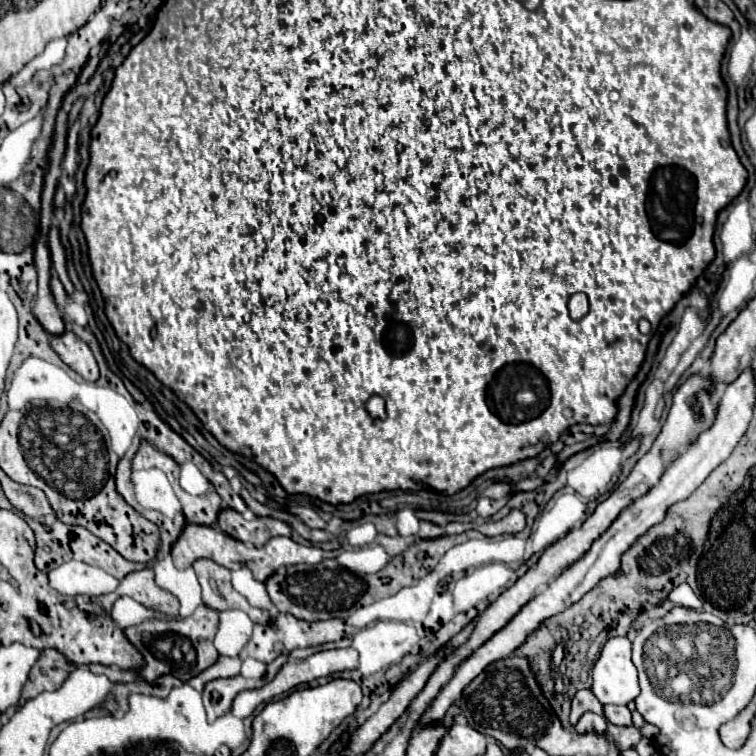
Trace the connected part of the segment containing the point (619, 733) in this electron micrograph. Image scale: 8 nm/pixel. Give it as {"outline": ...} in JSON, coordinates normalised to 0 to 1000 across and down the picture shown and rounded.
{"outline":[[[810,955],[804,958],[804,968],[815,976],[820,989],[831,989],[831,987],[841,987],[841,981],[847,979],[847,968],[839,960],[812,960]]]}

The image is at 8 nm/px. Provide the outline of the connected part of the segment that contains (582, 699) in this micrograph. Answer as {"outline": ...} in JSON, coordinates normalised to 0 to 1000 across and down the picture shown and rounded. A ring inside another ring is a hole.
{"outline":[[[780,910],[765,913],[765,918],[759,918],[759,923],[757,923],[757,939],[754,939],[754,950],[751,950],[757,963],[762,960],[765,950],[767,950],[775,939],[799,947],[799,934],[796,934],[796,929],[791,929],[791,923],[786,923],[786,915],[783,915]]]}

